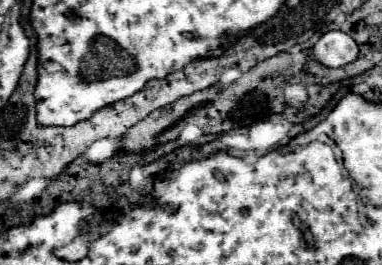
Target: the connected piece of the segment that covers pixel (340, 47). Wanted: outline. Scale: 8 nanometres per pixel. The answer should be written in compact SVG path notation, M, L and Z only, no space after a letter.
M325 32L313 46L315 60L329 68L341 68L351 64L359 56L359 48L351 36L345 32Z

